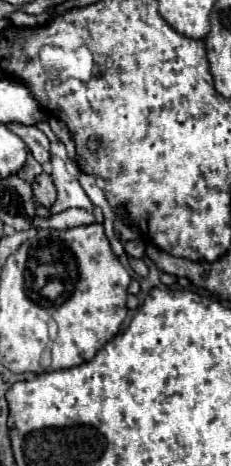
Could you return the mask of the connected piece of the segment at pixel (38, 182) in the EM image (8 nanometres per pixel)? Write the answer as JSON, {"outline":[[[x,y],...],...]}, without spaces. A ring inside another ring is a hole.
{"outline":[[[46,173],[38,175],[34,179],[34,183],[32,183],[32,189],[34,189],[34,199],[40,205],[44,205],[44,207],[50,209],[56,203],[56,187],[54,187],[50,175],[46,175]]]}

